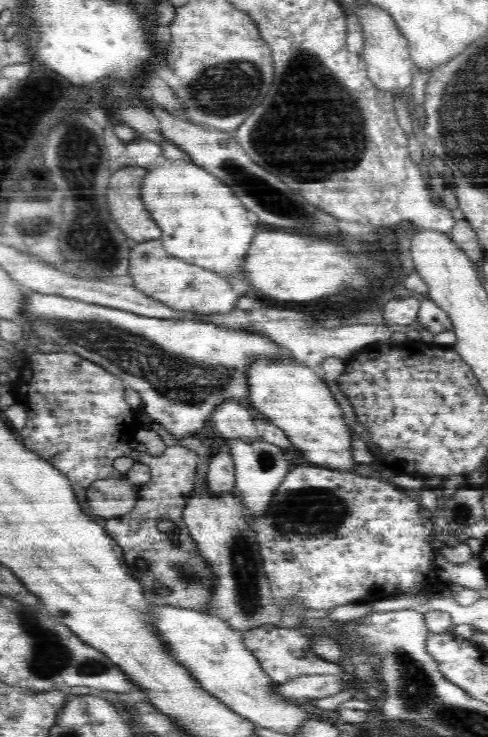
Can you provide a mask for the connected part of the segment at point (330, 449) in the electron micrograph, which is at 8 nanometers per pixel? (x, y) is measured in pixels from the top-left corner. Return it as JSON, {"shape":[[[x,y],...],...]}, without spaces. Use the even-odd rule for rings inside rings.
{"shape":[[[291,358],[280,362],[256,362],[248,370],[250,394],[245,403],[281,428],[292,446],[300,450],[311,464],[326,466],[332,471],[352,470],[352,436],[344,424],[340,406],[326,383],[322,382],[320,373]]]}

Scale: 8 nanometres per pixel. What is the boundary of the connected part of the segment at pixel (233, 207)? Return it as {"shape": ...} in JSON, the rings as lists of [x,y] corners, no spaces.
{"shape":[[[166,158],[168,162],[164,162],[164,166],[160,166],[160,168],[156,168],[156,170],[152,170],[152,172],[148,172],[148,176],[144,176],[141,178],[141,182],[144,182],[140,188],[142,188],[142,200],[144,200],[144,206],[146,206],[146,210],[150,212],[150,216],[152,216],[152,220],[162,228],[162,244],[164,244],[164,250],[168,255],[172,255],[176,258],[187,261],[188,264],[196,264],[200,265],[202,268],[206,268],[219,274],[220,276],[227,278],[235,286],[242,287],[242,285],[238,285],[239,280],[232,279],[232,275],[226,275],[229,271],[233,271],[235,269],[235,265],[238,261],[243,259],[245,255],[245,250],[248,249],[249,242],[256,235],[256,226],[250,222],[250,214],[246,212],[246,207],[237,199],[236,196],[233,195],[232,190],[229,186],[224,184],[220,184],[220,180],[218,178],[214,178],[212,174],[208,174],[206,170],[202,170],[200,165],[194,166],[192,164],[186,164],[186,162],[172,162],[172,158]]]}

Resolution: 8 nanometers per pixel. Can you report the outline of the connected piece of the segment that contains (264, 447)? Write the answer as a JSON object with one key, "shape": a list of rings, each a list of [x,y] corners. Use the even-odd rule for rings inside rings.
{"shape":[[[227,439],[229,453],[235,466],[235,487],[241,492],[245,508],[257,522],[264,520],[266,512],[270,510],[275,492],[278,490],[284,477],[291,471],[292,465],[284,459],[284,451],[275,444],[268,442],[241,442],[240,439]]]}

